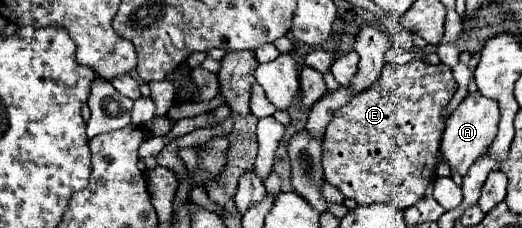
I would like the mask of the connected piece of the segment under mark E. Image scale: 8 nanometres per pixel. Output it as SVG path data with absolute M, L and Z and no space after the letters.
M422 60L398 66L386 63L378 82L342 106L328 124L322 152L326 180L346 198L352 198L362 206L388 202L406 210L406 206L418 202L424 196L428 182L436 176L436 152L444 132L442 112L454 96L454 86L456 82L452 78L452 70L446 64L428 66Z

